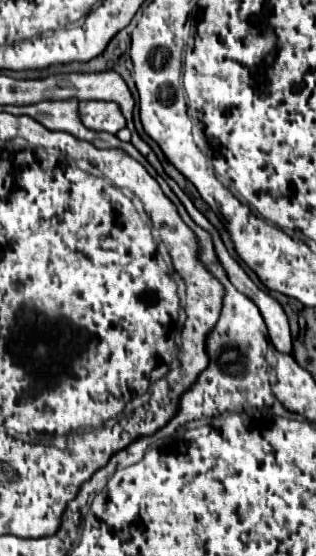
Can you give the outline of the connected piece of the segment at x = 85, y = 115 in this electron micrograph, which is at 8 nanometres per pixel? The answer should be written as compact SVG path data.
M79 101L79 119L87 129L117 133L125 127L125 117L117 103L109 101Z

